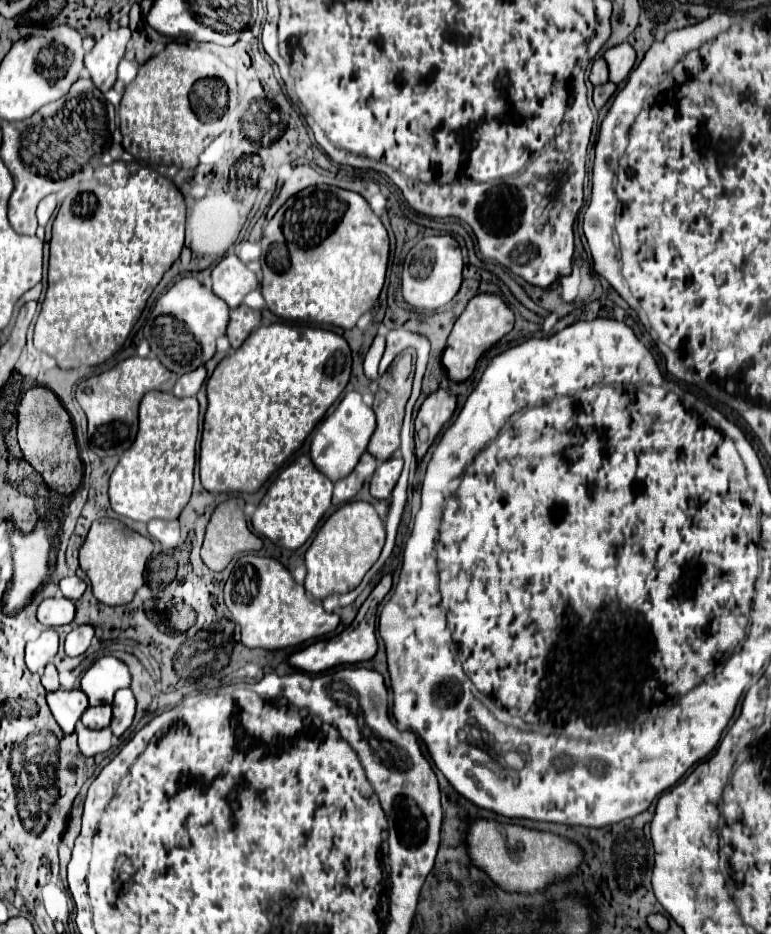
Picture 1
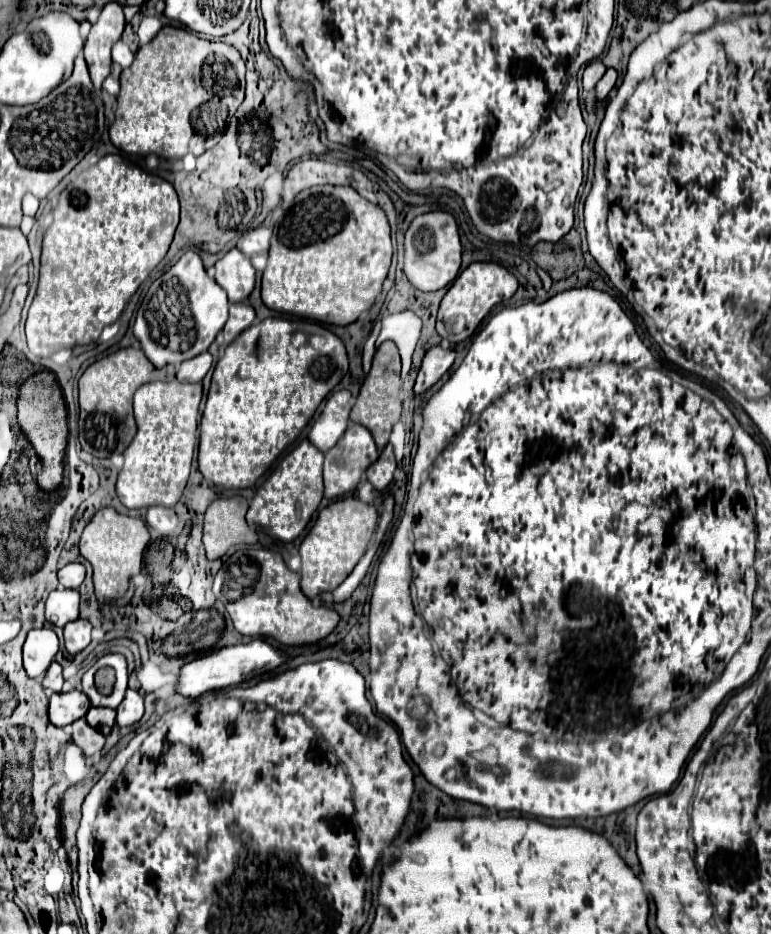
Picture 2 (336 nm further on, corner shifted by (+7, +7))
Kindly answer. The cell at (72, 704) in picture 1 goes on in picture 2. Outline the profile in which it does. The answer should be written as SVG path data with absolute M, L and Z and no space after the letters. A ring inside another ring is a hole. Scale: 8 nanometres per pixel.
M70 691L70 693L54 693L50 697L50 721L56 727L64 727L74 723L76 719L82 719L90 709L90 701L82 691Z

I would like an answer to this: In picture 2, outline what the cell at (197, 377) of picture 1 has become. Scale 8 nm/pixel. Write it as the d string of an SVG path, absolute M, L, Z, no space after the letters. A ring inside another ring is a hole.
M206 351L198 357L192 357L190 361L184 361L178 367L176 379L182 381L182 383L200 383L210 367L212 367L212 355Z

